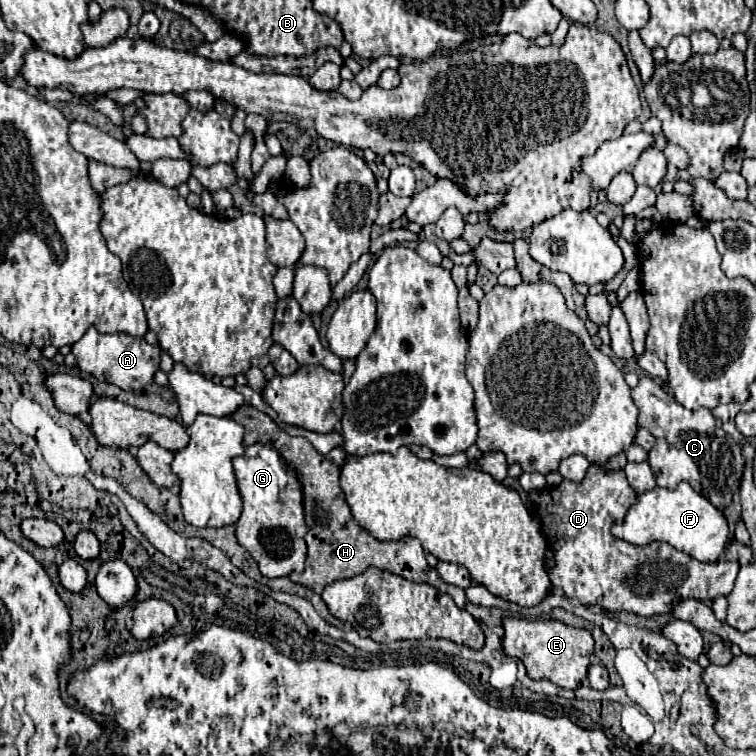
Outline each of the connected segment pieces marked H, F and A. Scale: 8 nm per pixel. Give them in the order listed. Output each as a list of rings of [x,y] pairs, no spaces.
[[[250,405],[236,411],[232,415],[232,419],[238,421],[240,425],[244,425],[244,429],[246,429],[244,445],[254,445],[254,443],[272,445],[276,451],[280,451],[284,463],[296,473],[296,477],[302,485],[304,517],[306,517],[306,527],[308,527],[304,541],[308,547],[308,557],[306,557],[304,573],[290,573],[288,575],[294,583],[304,585],[308,589],[314,589],[316,593],[322,593],[322,589],[326,585],[330,585],[338,579],[354,577],[354,575],[364,573],[368,567],[376,567],[380,571],[390,571],[390,573],[400,575],[400,577],[414,581],[414,583],[428,583],[428,585],[448,593],[460,609],[466,605],[464,591],[456,585],[444,583],[438,577],[438,571],[428,565],[424,549],[422,549],[418,539],[406,537],[402,541],[376,541],[362,527],[358,527],[358,523],[354,521],[354,517],[350,513],[350,507],[346,505],[344,493],[338,485],[340,469],[332,461],[328,461],[324,455],[320,455],[310,445],[308,439],[286,435],[266,413],[258,411]]]
[[[680,483],[676,489],[654,487],[650,491],[638,493],[636,503],[630,505],[622,523],[612,525],[612,535],[616,539],[634,543],[634,545],[650,545],[656,541],[664,541],[674,549],[688,553],[698,561],[714,563],[722,555],[728,541],[728,523],[722,511],[714,509],[706,497],[696,493],[688,483]]]
[[[90,327],[86,335],[72,345],[76,365],[82,373],[90,373],[98,381],[112,383],[130,393],[142,393],[154,381],[154,373],[160,369],[160,351],[160,345],[150,345],[142,337],[130,337],[126,333],[100,335],[94,327]]]

